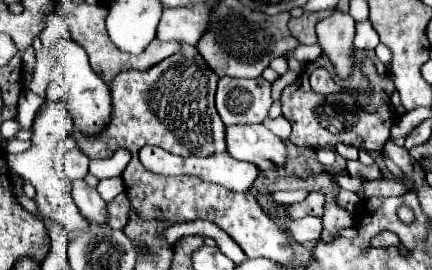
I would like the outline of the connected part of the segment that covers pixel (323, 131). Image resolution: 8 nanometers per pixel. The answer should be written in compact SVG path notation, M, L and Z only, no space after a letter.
M309 70L301 72L301 76L283 90L281 96L283 116L291 122L291 142L295 146L307 146L307 148L325 148L325 146L337 146L337 144L349 144L359 150L367 152L381 152L385 142L391 138L391 126L393 126L393 110L387 102L383 102L375 112L367 112L357 104L357 98L349 90L341 90L329 96L317 94L309 86Z

